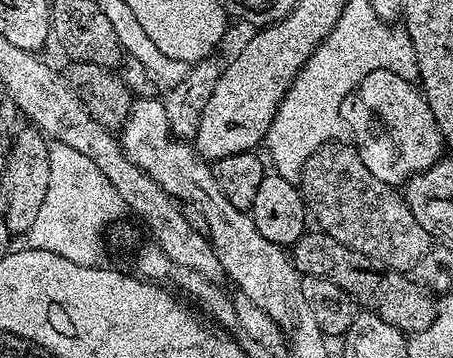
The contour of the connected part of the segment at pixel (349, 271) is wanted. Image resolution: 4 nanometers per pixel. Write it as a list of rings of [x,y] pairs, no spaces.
[[[307,232],[303,234],[300,240],[296,240],[292,247],[292,266],[293,269],[298,269],[297,273],[299,275],[311,274],[312,276],[324,276],[324,280],[332,280],[332,284],[340,284],[340,288],[344,288],[344,292],[348,292],[348,296],[352,296],[355,303],[363,311],[380,316],[380,320],[392,324],[407,336],[419,334],[424,328],[428,328],[428,324],[434,319],[435,299],[433,297],[430,299],[414,283],[417,281],[413,277],[405,274],[397,274],[394,270],[375,268],[361,254],[357,254],[355,250],[349,250],[344,244],[340,244],[340,240],[332,240],[332,236],[328,236],[327,234]]]

